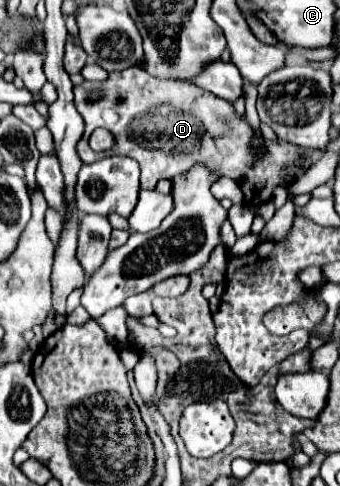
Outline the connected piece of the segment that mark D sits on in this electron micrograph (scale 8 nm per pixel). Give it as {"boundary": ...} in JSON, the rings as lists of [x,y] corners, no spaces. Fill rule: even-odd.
{"boundary":[[[138,66],[126,68],[122,72],[108,72],[108,78],[104,82],[84,80],[82,84],[74,86],[74,102],[86,122],[84,134],[82,134],[78,148],[76,148],[80,160],[84,164],[90,164],[90,162],[100,160],[104,156],[100,152],[94,152],[88,146],[88,138],[96,128],[106,126],[116,140],[116,144],[106,154],[124,154],[124,156],[134,158],[140,164],[140,172],[142,172],[140,188],[146,188],[146,190],[152,190],[160,178],[174,178],[174,176],[190,170],[192,166],[202,164],[204,168],[210,168],[218,176],[228,176],[228,178],[236,180],[238,186],[242,188],[242,194],[244,194],[244,184],[246,184],[248,194],[252,198],[244,198],[244,202],[248,206],[260,206],[272,198],[272,192],[276,186],[286,186],[288,178],[298,178],[304,172],[304,168],[300,164],[304,158],[310,158],[314,152],[320,152],[320,150],[288,144],[286,140],[280,140],[280,138],[276,138],[276,140],[260,138],[260,142],[256,144],[254,142],[254,128],[248,124],[248,120],[244,116],[236,114],[234,106],[228,100],[222,100],[222,98],[214,96],[212,92],[206,92],[186,80],[184,82],[182,80],[158,80],[156,76],[150,76],[148,72],[144,72]],[[94,88],[100,88],[104,92],[104,98],[96,104],[88,104],[86,96]],[[108,110],[112,110],[116,114],[116,122],[104,120],[104,112],[108,112]],[[284,170],[288,170],[290,174],[286,176]]]}

